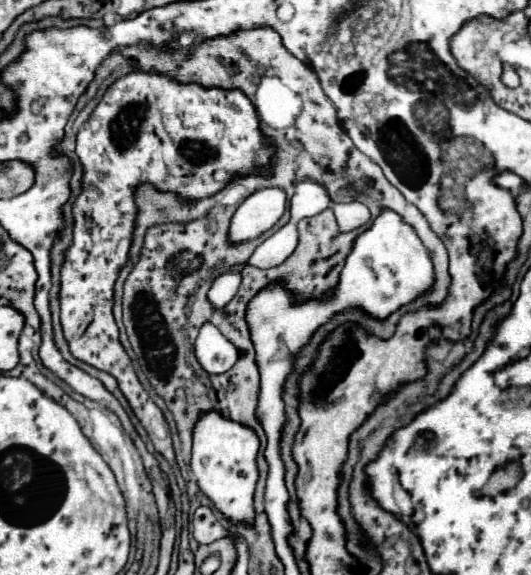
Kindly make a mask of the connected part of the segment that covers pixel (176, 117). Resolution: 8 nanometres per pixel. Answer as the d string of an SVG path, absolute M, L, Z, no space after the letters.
M130 72L118 78L104 94L100 104L94 108L86 124L76 136L76 156L82 162L82 184L80 196L72 204L74 216L74 240L64 252L64 262L60 268L60 324L64 338L74 358L112 374L118 380L122 394L126 396L136 418L148 432L156 452L160 452L176 474L178 486L186 490L180 468L174 460L174 448L170 438L170 428L164 420L162 410L150 400L148 392L142 388L132 360L124 352L118 340L118 326L112 316L112 296L114 282L120 268L128 262L128 250L132 244L132 230L136 220L134 190L142 182L152 182L158 190L176 192L182 200L200 200L222 190L238 174L268 174L274 148L268 144L270 138L262 136L258 128L258 116L254 104L242 90L224 88L204 88L200 84L182 84L168 74L158 72Z

